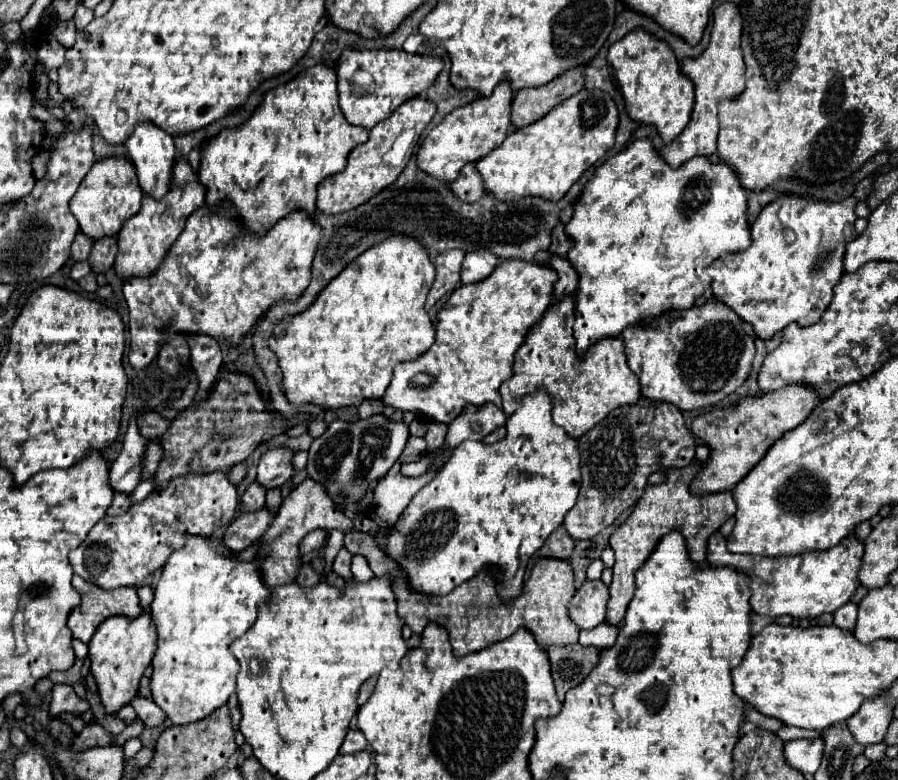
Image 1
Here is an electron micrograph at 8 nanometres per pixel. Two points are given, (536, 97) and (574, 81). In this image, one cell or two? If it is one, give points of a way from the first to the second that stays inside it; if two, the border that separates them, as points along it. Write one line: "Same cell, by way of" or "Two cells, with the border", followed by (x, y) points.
Same cell, by way of (554, 90)

